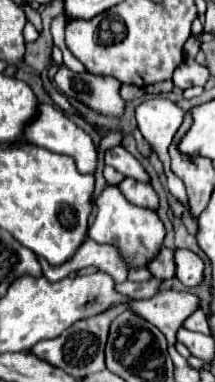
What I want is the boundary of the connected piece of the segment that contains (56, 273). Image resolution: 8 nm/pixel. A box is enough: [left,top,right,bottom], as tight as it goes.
[38,239,126,283]

